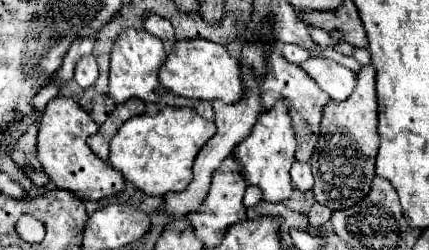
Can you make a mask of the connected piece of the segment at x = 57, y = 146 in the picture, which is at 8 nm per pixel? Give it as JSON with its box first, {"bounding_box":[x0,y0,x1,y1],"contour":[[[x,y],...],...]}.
{"bounding_box":[38,97,124,201],"contour":[[[54,97],[42,115],[40,131],[38,131],[38,161],[42,163],[48,177],[54,181],[56,187],[68,189],[76,193],[84,201],[98,201],[106,199],[112,193],[118,193],[124,189],[124,177],[120,171],[116,171],[110,163],[98,159],[92,155],[92,149],[88,147],[86,139],[98,131],[98,125],[92,121],[88,113],[76,103],[72,97]]]}

